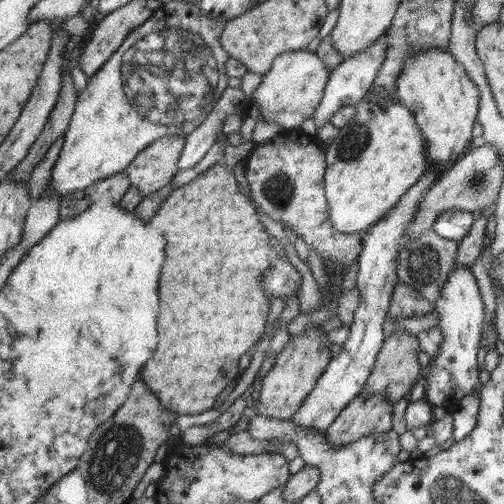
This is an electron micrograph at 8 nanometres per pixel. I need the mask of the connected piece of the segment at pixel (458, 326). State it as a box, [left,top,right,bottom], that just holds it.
[424,266,484,414]

